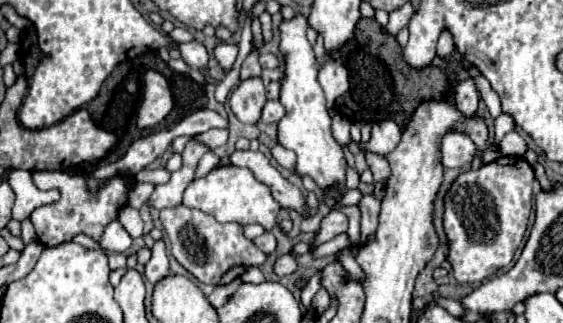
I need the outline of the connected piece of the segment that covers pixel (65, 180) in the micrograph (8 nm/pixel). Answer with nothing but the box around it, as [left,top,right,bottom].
[30,172,130,246]

